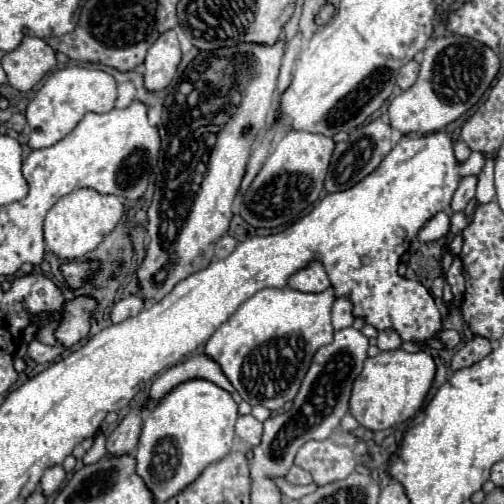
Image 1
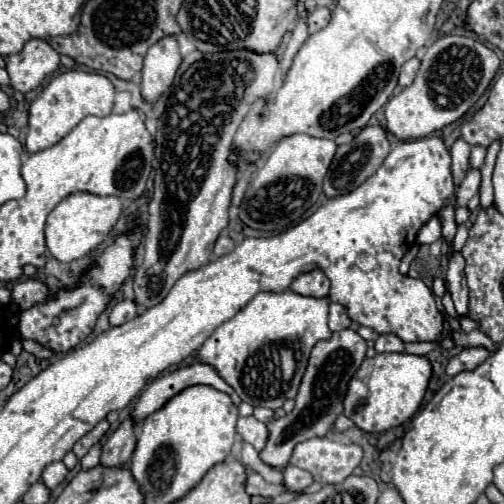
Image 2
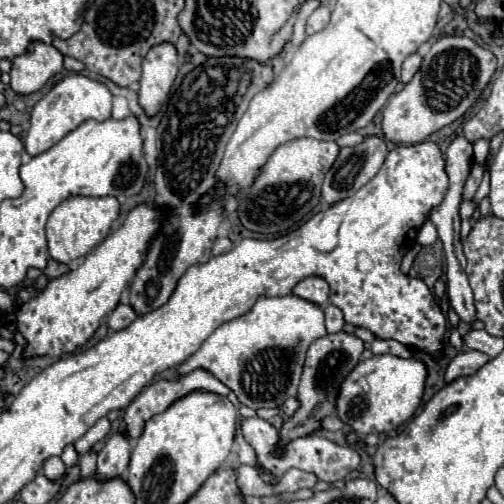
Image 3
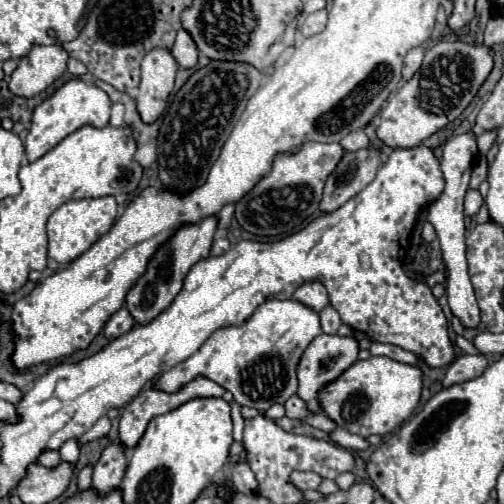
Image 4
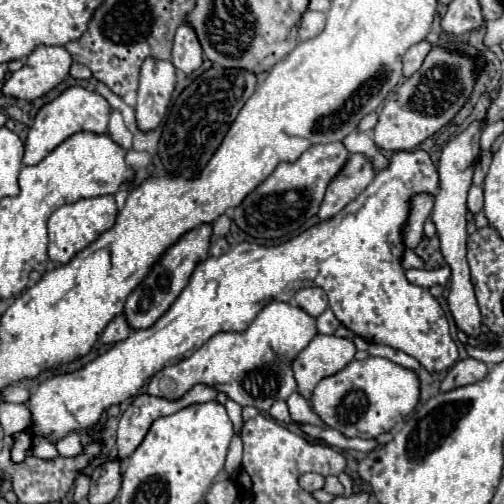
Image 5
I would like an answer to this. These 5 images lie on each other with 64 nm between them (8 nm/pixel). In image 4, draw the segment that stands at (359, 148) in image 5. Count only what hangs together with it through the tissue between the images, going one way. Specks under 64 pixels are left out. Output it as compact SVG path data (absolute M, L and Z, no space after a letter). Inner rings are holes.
M356 130L356 132L350 132L348 136L344 136L340 140L340 146L344 150L360 150L360 148L368 148L370 140L368 140L368 136L362 130Z

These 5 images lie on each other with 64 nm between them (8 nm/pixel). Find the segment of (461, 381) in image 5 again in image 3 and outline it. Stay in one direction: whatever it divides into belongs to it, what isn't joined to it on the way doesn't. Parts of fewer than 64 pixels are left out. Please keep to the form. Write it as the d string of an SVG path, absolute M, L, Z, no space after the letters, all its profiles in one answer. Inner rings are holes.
M464 350L452 358L452 362L446 368L446 382L452 382L460 376L470 376L478 368L482 368L490 358L484 352L478 350Z

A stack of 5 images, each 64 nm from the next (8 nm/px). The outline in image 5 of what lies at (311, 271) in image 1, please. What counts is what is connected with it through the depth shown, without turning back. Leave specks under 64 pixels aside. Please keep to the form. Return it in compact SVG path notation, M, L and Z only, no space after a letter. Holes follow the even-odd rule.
M302 288L296 292L294 302L314 318L318 318L328 308L328 296L322 288Z

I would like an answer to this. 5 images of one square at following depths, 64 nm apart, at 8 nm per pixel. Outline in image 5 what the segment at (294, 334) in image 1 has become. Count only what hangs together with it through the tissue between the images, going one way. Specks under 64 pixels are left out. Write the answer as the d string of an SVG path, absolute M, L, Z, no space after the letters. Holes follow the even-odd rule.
M272 300L260 310L260 314L246 330L218 332L190 358L160 370L148 382L148 392L174 400L184 396L192 384L204 382L218 392L226 392L228 398L240 406L254 406L266 412L276 400L286 400L292 392L296 392L292 360L308 346L316 334L316 318L312 318L300 306ZM168 380L172 380L174 388L166 386Z

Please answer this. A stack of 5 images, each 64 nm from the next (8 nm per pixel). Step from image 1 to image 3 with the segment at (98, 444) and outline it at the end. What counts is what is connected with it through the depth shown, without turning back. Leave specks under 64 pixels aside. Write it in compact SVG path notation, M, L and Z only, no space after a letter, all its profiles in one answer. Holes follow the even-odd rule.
M88 452L88 454L84 454L82 458L80 458L80 470L82 470L82 478L84 476L90 476L90 474L94 474L96 472L96 452Z

